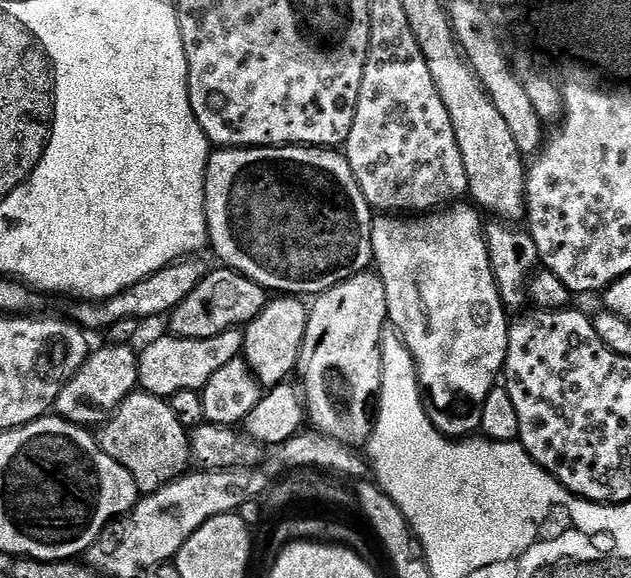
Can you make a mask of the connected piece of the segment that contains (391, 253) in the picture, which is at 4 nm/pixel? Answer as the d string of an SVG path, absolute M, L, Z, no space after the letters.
M455 202L441 210L435 210L425 214L414 214L409 218L402 214L382 214L370 226L370 237L372 238L372 250L374 251L374 260L376 261L376 271L381 276L384 282L384 290L386 291L386 314L389 323L396 329L402 341L405 342L406 348L412 354L414 369L418 372L418 386L422 390L424 403L435 426L437 426L438 431L443 436L449 436L451 438L469 437L473 433L470 431L473 428L475 431L479 427L480 420L475 415L476 406L480 406L485 402L486 395L499 383L500 373L506 366L508 334L510 333L510 324L508 323L508 319L506 320L508 312L498 293L498 287L494 281L494 271L490 268L490 259L488 258L488 250L486 249L483 232L484 220L481 220L477 214L479 215L469 203Z

